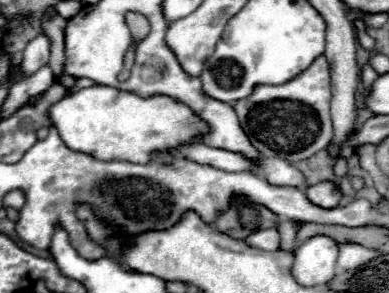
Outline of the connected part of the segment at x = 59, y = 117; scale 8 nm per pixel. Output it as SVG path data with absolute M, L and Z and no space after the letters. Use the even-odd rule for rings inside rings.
M101 84L83 88L71 96L67 94L53 104L51 122L71 150L81 150L101 160L125 162L149 162L155 152L173 152L173 146L181 146L181 142L199 142L197 134L205 130L205 122L189 106L181 106L173 98L161 94L141 98L139 94Z

